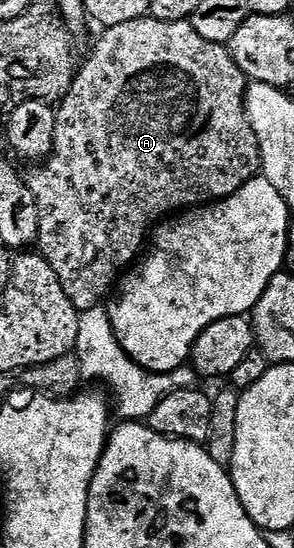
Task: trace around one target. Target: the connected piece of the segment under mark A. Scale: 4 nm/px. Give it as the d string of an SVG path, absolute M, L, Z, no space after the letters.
M144 16L137 20L129 20L125 24L108 26L102 33L103 35L96 40L91 55L84 62L82 59L81 65L75 71L75 77L71 80L70 88L58 103L55 111L57 128L53 132L53 148L50 156L42 164L36 165L32 169L35 171L31 175L27 174L25 178L27 186L36 197L37 212L40 213L38 249L43 259L53 268L53 272L57 272L61 280L61 288L65 288L65 296L69 296L75 309L80 312L98 307L103 302L102 298L107 293L108 295L112 293L120 275L140 257L156 224L176 212L186 212L194 207L206 206L233 196L237 188L241 188L250 178L260 173L263 165L257 136L247 119L249 79L243 75L241 68L237 68L227 46L213 44L213 40L205 40L189 20L166 22Z

